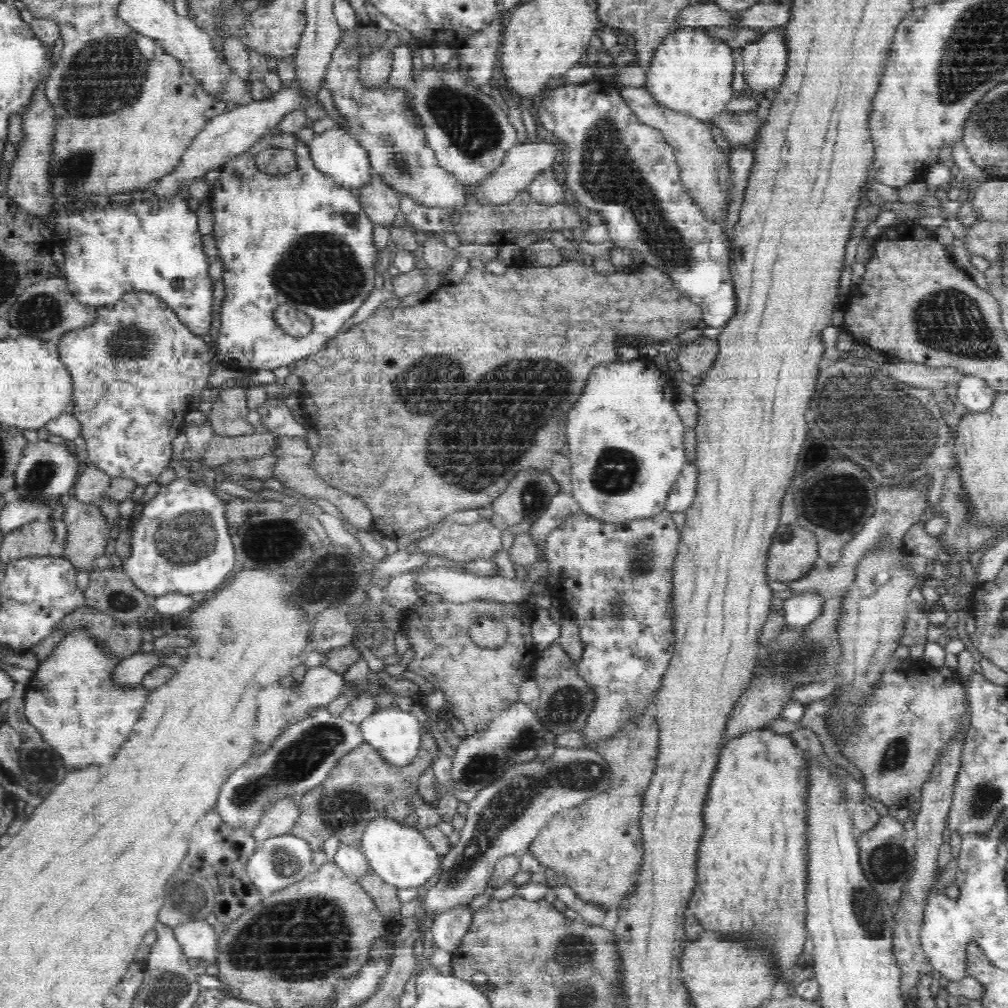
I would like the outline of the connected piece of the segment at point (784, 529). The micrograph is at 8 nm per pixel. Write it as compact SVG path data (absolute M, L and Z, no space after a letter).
M796 522L781 524L772 539L770 551L767 556L768 580L789 582L802 578L805 573L814 568L814 560L819 556L816 537L813 532L804 530Z

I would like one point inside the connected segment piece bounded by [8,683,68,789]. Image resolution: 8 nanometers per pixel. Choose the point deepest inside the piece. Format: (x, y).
(42, 766)

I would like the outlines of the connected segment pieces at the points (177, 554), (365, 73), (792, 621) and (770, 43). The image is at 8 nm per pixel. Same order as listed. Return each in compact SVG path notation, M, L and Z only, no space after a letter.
M184 477L176 478L168 485L164 485L164 488L160 486L156 496L143 506L140 518L133 521L131 526L130 556L122 560L122 570L145 594L164 596L164 594L172 592L194 594L194 592L214 590L232 572L236 556L234 556L230 532L228 532L226 502L214 492L211 483L197 485L182 482L186 479Z
M383 47L373 48L372 52L363 56L360 61L359 80L362 80L367 88L378 88L391 75L392 66L392 50L386 50Z
M802 592L784 601L785 623L793 628L802 628L816 620L823 611L823 602L828 596L823 593Z
M779 27L763 31L756 42L743 46L746 92L772 94L784 78L788 51Z

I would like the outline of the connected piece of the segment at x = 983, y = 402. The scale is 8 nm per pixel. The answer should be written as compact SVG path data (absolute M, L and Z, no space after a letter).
M970 375L960 379L957 388L957 399L970 411L977 413L987 411L993 405L997 392L989 388L985 380Z

